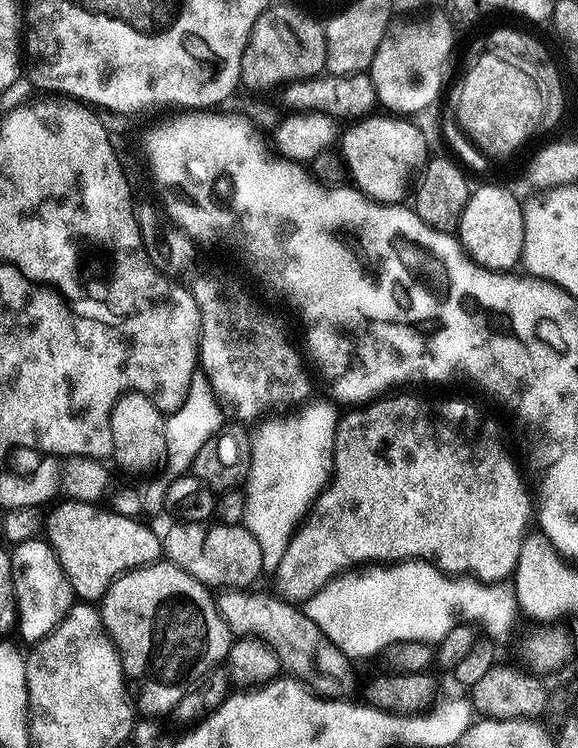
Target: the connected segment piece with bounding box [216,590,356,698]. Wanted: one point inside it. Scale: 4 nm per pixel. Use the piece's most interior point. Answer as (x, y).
(305, 654)

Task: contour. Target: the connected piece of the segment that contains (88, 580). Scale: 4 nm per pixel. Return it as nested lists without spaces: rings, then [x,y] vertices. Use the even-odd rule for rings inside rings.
[[[70,499],[63,503],[57,503],[51,509],[53,512],[47,513],[46,539],[55,550],[66,578],[70,578],[73,593],[81,601],[103,600],[106,590],[122,573],[161,559],[161,537],[155,536],[143,524],[143,519],[113,512],[99,503],[87,504]]]

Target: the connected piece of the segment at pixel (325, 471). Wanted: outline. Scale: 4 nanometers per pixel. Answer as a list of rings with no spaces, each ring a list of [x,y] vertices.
[[[314,402],[308,414],[274,418],[251,433],[251,464],[243,485],[243,525],[254,534],[261,547],[262,566],[273,571],[282,562],[286,546],[321,492],[328,487],[333,470],[339,411],[326,402]]]

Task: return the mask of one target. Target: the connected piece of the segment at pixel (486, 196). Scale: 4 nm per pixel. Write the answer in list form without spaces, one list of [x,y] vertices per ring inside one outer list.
[[[500,184],[473,187],[462,210],[458,239],[468,257],[479,268],[489,268],[495,272],[513,271],[521,263],[524,241],[524,206],[521,199]]]

